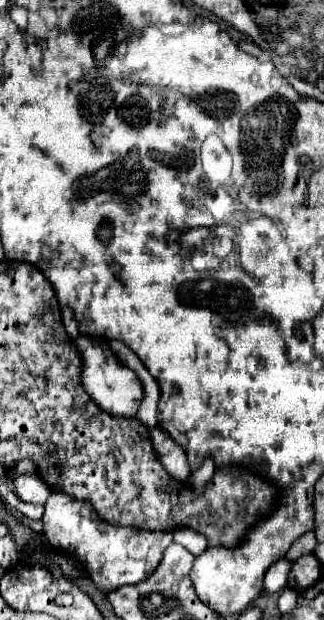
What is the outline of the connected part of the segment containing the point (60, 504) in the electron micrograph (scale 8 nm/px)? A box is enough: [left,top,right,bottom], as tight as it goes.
[41,492,173,594]

